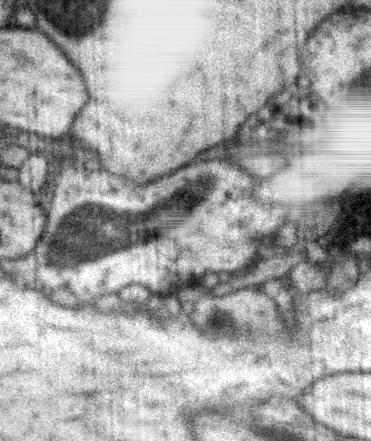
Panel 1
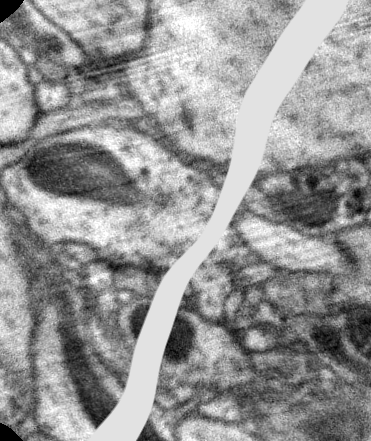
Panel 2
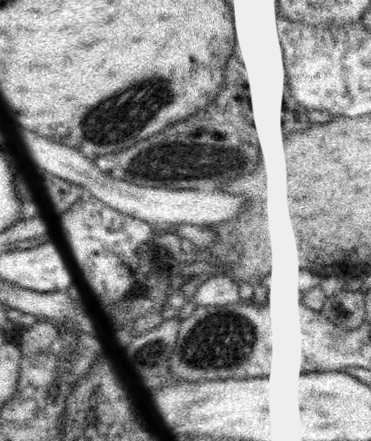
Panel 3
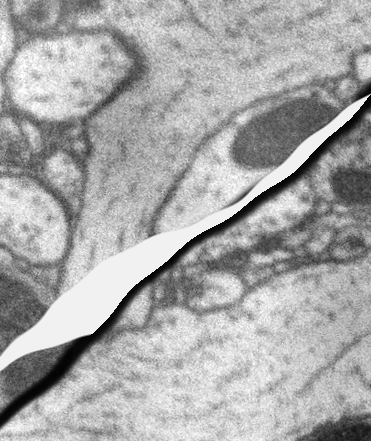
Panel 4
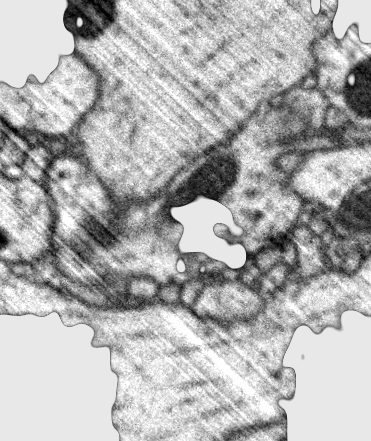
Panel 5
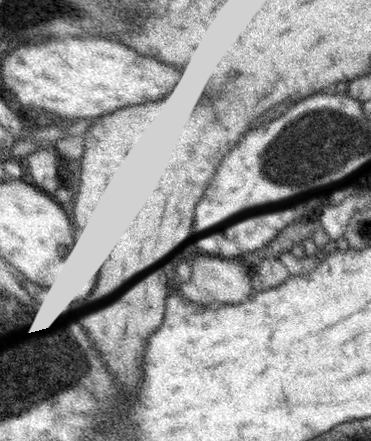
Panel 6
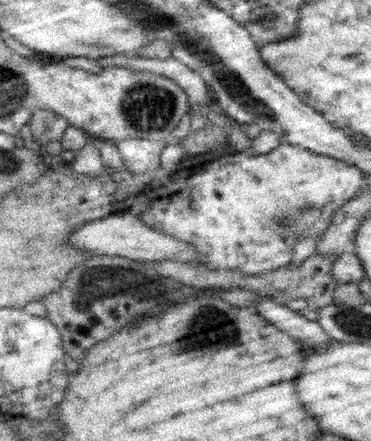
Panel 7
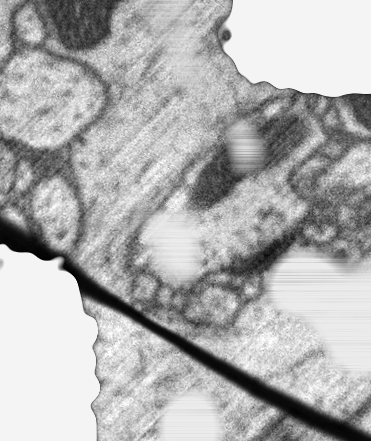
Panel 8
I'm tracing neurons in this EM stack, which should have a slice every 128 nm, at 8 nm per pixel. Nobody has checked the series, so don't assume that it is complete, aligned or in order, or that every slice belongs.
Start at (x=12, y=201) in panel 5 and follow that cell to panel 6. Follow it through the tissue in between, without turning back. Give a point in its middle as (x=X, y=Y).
(x=30, y=230)

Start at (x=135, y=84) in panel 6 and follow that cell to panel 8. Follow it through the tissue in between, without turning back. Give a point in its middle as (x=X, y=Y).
(x=47, y=102)

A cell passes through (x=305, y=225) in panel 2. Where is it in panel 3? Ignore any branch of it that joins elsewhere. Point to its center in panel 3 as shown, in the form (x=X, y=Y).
(x=202, y=152)

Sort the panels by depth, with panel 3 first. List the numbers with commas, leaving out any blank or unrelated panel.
3, 7, 2, 1, 5, 8, 4, 6

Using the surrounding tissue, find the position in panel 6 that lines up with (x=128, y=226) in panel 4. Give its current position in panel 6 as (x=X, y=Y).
(x=149, y=254)

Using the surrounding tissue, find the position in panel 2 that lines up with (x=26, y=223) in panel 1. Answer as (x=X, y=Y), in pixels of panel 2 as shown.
(x=27, y=127)

